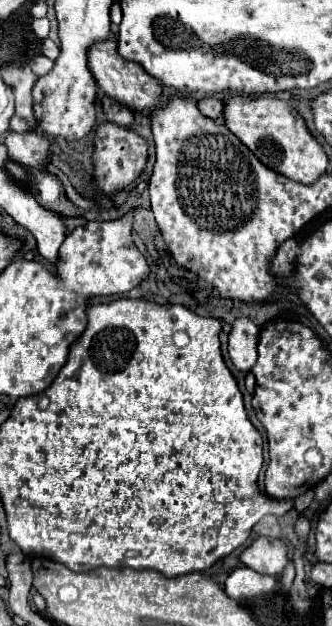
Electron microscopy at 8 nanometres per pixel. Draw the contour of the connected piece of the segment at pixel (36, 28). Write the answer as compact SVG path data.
M39 18L32 21L31 27L34 33L42 40L45 40L49 36L50 22L48 18Z

